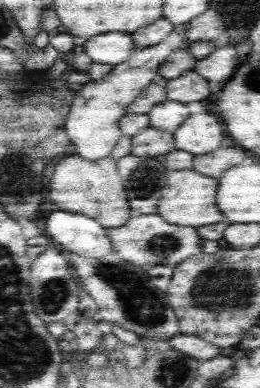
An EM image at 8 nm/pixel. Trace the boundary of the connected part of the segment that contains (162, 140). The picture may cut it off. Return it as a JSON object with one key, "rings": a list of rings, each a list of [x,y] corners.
{"rings":[[[150,127],[131,137],[132,155],[163,158],[173,149],[174,138],[170,132],[162,132]]]}

